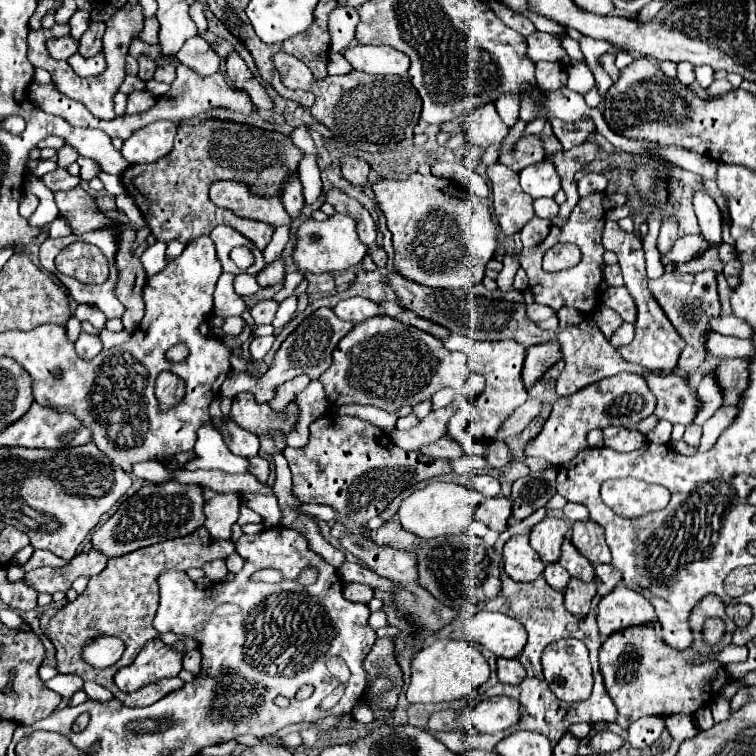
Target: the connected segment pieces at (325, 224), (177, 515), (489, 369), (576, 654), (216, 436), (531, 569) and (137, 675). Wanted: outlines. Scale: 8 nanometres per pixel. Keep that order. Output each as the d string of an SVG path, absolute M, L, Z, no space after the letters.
M335 213L327 221L305 221L297 231L297 247L293 259L301 273L331 273L355 267L367 255L367 245L363 245L355 231L355 221L349 215Z
M169 479L157 485L145 485L119 505L115 515L109 517L107 523L93 533L91 543L93 547L97 547L97 551L105 553L107 557L121 557L141 547L191 535L193 531L203 527L205 521L203 505L205 505L203 487L197 483L183 485Z
M513 339L505 341L475 341L473 349L467 353L467 367L475 373L485 375L485 391L475 399L475 409L479 409L479 425L449 425L449 433L455 439L471 437L475 441L491 441L497 435L501 423L509 413L527 401L527 393L521 387L521 363L525 359L525 347Z
M577 639L557 641L545 649L541 659L545 681L557 699L567 703L589 699L593 675L585 643Z
M209 423L203 425L197 431L197 435L199 435L197 445L195 445L197 459L187 463L184 467L185 470L221 469L227 473L245 473L247 471L249 459L233 455L227 449L227 445L225 445L221 433L215 429L215 425L209 425Z
M515 535L503 547L503 569L513 581L531 583L543 573L545 563L529 545L527 535Z
M153 639L143 647L143 651L131 665L117 671L115 685L121 691L133 693L153 681L175 677L181 669L181 653L163 645L159 639Z

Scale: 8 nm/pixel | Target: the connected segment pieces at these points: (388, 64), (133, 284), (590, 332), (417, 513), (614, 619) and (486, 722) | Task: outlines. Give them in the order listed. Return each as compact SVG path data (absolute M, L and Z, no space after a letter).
M355 45L345 51L345 59L353 69L373 75L405 75L409 69L409 57L393 47Z
M121 227L121 243L119 243L119 253L117 253L117 267L119 267L119 281L117 281L117 297L125 305L125 315L123 325L129 333L138 329L143 313L145 313L145 303L143 303L143 287L147 283L145 269L131 253L131 231L125 231Z
M581 321L579 325L571 325L567 329L559 329L557 331L557 341L561 343L561 349L563 349L563 355L565 355L565 369L563 373L559 375L557 379L557 385L555 385L555 391L559 397L567 397L567 395L573 395L575 391L591 385L591 383L597 383L599 379L605 379L605 377L613 377L621 371L631 371L631 373L641 373L645 375L645 367L637 365L637 363L629 363L625 361L619 351L603 337L601 331L597 331L595 323L593 321Z
M431 483L415 493L411 493L407 499L403 499L397 517L401 527L405 527L405 531L421 537L421 539L433 539L433 537L441 537L441 535L455 535L455 533L463 533L467 529L467 525L473 521L475 509L481 503L483 495L471 489L465 489L457 483Z
M619 583L613 593L599 601L597 623L601 635L609 637L627 627L657 625L657 615L651 603L641 593Z
M493 697L493 699L485 699L477 703L471 709L469 719L479 733L497 733L497 731L509 729L521 719L519 707L521 705L517 699Z

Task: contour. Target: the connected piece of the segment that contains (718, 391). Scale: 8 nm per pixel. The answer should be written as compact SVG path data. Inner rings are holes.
M709 371L707 375L703 375L703 379L701 379L699 387L697 387L697 397L701 399L701 407L699 407L697 417L695 417L695 421L693 421L695 425L701 427L701 425L715 413L715 409L719 409L719 407L723 405L721 395L723 395L723 389L721 389L721 385L717 383L715 373Z

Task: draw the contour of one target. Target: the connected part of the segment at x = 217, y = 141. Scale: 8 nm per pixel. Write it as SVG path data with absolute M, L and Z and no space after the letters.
M205 119L197 125L179 123L179 133L177 133L173 151L167 153L165 157L157 159L155 163L129 165L125 169L125 173L121 175L121 183L123 183L125 191L133 197L139 211L146 213L145 219L157 241L168 243L173 239L177 239L183 245L189 245L197 237L209 235L213 231L213 227L229 225L229 227L235 227L239 233L243 233L247 239L251 239L255 243L255 247L263 251L271 241L275 229L261 221L237 217L231 209L217 207L209 199L209 187L215 181L233 179L233 181L239 181L239 183L247 185L249 189L255 189L255 195L281 197L283 189L287 185L287 179L299 169L301 157L303 157L303 151L293 145L289 135L283 135L283 133L277 133L277 131L263 131L259 127L245 125L245 123L235 123L235 121Z

